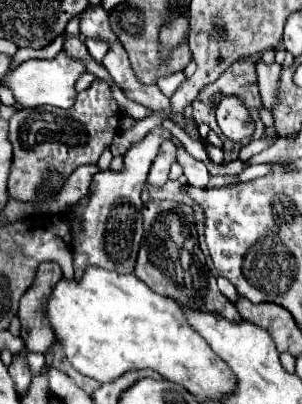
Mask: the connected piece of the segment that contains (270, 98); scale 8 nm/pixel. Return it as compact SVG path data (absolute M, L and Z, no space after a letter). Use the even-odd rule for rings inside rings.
M258 61L258 86L262 98L263 106L273 110L277 102L276 87L278 87L278 77L280 77L282 67L278 63L264 65Z

